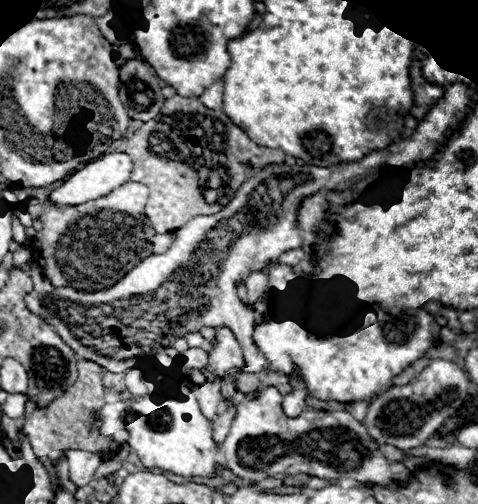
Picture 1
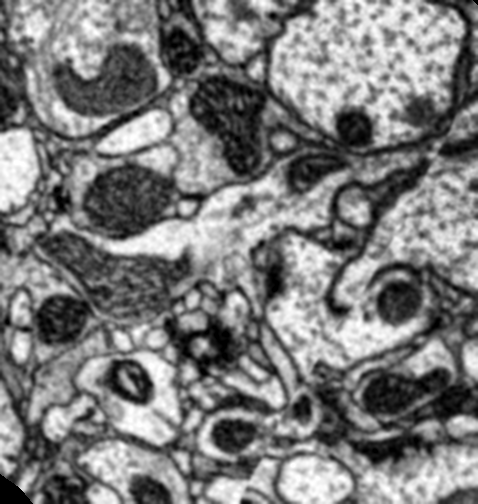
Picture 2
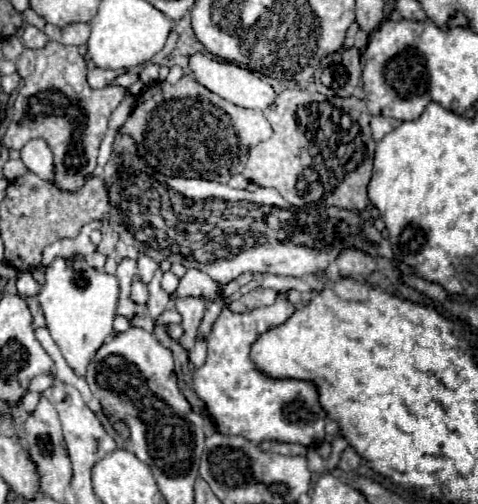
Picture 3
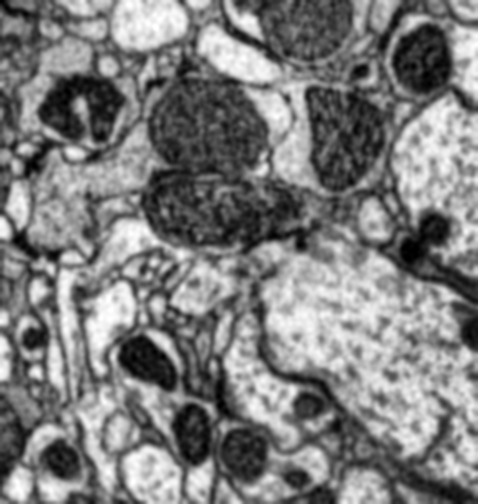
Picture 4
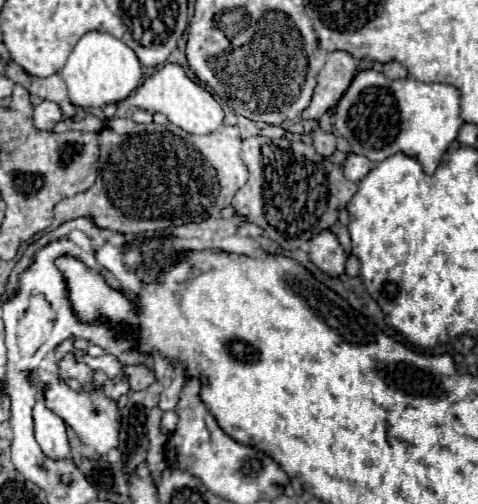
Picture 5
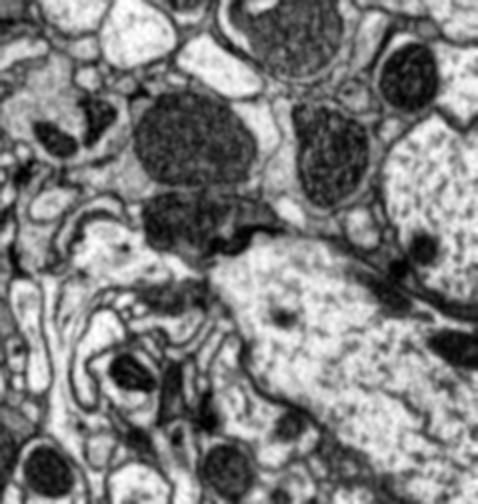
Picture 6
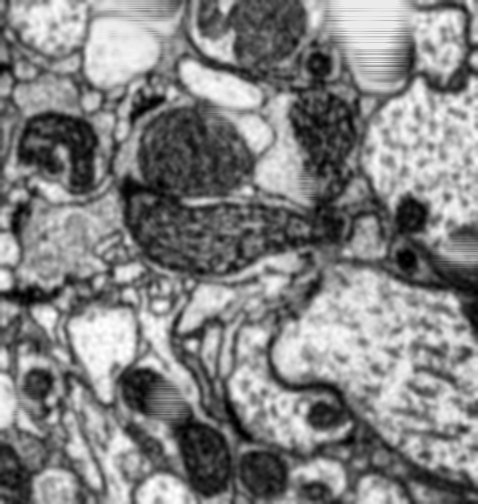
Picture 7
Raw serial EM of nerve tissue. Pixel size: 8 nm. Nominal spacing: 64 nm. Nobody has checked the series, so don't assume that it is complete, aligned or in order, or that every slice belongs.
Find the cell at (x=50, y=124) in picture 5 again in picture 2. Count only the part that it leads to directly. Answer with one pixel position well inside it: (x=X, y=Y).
(x=20, y=218)

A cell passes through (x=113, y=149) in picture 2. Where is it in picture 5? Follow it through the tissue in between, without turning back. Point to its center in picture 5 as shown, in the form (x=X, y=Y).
(x=171, y=91)

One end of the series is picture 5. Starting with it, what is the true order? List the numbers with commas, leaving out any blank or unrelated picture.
5, 6, 4, 7, 3, 1, 2

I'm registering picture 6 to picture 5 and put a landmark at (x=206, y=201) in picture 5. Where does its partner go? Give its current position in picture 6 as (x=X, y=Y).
(x=240, y=164)

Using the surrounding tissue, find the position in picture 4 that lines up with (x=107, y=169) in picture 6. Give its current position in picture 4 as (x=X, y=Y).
(x=119, y=155)

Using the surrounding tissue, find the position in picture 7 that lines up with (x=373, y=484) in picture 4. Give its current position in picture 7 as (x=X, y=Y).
(x=392, y=493)

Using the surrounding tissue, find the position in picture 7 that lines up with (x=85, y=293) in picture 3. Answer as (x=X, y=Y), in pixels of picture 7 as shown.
(x=104, y=315)

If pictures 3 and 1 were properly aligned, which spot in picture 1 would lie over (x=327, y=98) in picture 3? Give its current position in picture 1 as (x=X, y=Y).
(x=157, y=120)

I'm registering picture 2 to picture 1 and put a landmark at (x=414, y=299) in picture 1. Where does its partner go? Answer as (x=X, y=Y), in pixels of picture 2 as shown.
(x=440, y=274)

